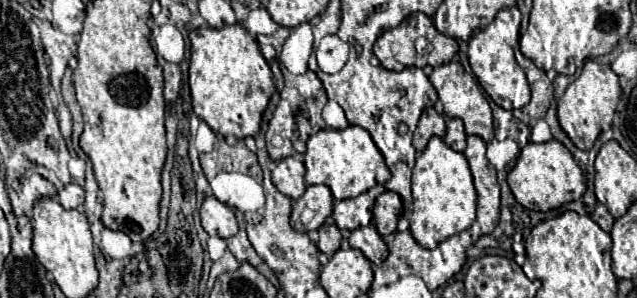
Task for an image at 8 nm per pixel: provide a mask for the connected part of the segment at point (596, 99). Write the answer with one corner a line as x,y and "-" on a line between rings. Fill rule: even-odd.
589,59
583,65
581,75
567,87
565,95
557,105
557,117
561,123
561,129
569,135
569,139
579,149
591,149
597,135
611,127
613,115
619,103
619,95
621,95
621,85
619,85
617,73
609,65

